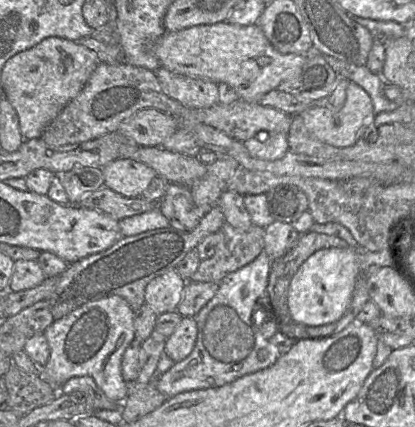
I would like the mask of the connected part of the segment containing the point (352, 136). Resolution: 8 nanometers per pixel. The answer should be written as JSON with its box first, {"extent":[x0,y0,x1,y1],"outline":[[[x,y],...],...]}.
{"extent":[299,81,375,148],"outline":[[[349,81],[346,100],[339,111],[332,112],[325,105],[316,103],[299,114],[311,135],[319,141],[337,148],[354,145],[362,137],[365,130],[373,124],[375,115],[369,95],[353,81]]]}

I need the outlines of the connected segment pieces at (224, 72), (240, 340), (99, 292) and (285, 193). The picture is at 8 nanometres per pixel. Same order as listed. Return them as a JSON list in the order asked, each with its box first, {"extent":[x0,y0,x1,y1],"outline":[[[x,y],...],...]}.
[{"extent":[155,21,308,103],"outline":[[[227,21],[166,32],[155,46],[155,55],[167,70],[217,84],[227,83],[235,89],[239,99],[249,103],[257,103],[280,83],[297,76],[308,56],[280,53],[258,24],[245,26]]]},{"extent":[156,250,281,398],"outline":[[[263,250],[252,262],[229,273],[215,296],[194,316],[197,338],[192,352],[161,375],[156,388],[167,398],[182,392],[226,385],[272,366],[281,356],[253,322],[257,299],[267,294],[272,260]]]},{"extent":[47,205,224,321],"outline":[[[216,205],[192,230],[181,231],[168,226],[122,237],[110,248],[69,264],[59,276],[54,292],[47,299],[54,321],[87,302],[113,295],[124,298],[135,312],[145,303],[147,284],[155,277],[176,268],[189,251],[195,249],[208,235],[218,232],[224,222],[223,212]]]},{"extent":[266,185,308,223],"outline":[[[279,185],[266,193],[267,206],[275,221],[291,223],[308,210],[306,195],[292,185]]]}]

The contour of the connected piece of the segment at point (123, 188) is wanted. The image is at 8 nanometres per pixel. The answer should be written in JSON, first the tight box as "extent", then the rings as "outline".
{"extent":[102,158,157,198],"outline":[[[130,158],[116,159],[102,170],[104,186],[129,198],[140,197],[157,175],[151,167]]]}

